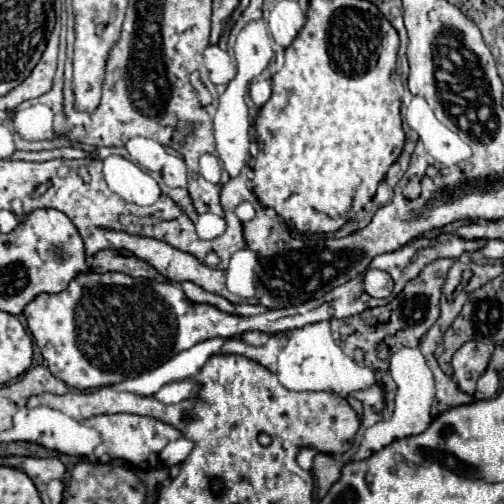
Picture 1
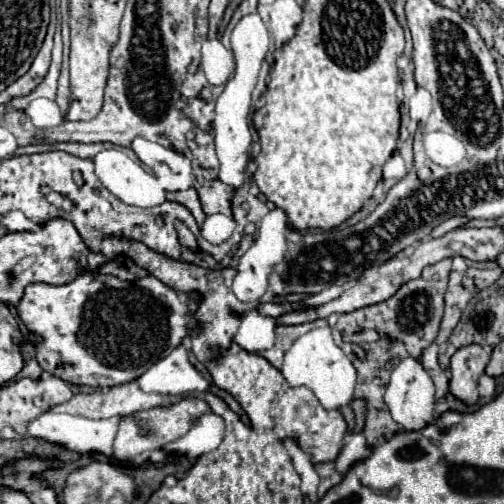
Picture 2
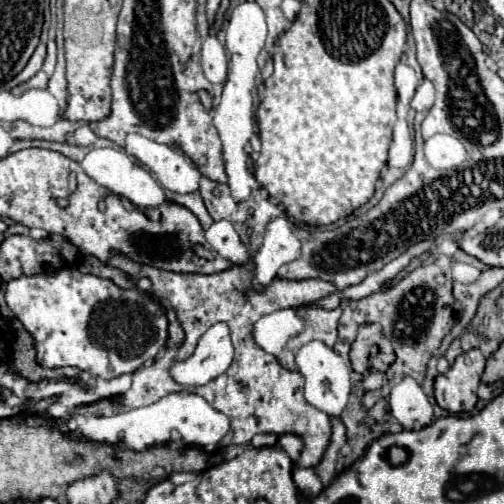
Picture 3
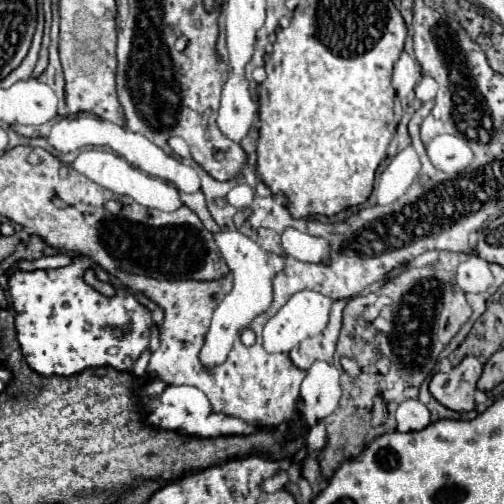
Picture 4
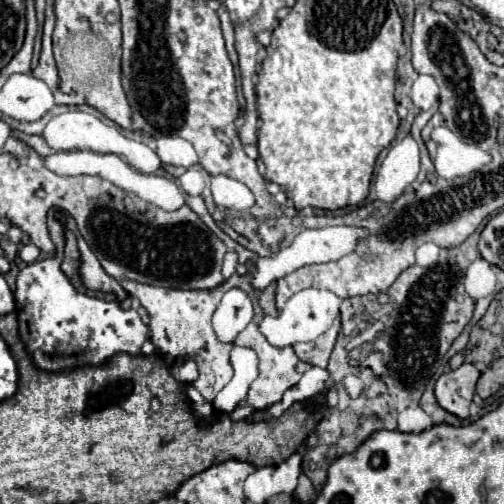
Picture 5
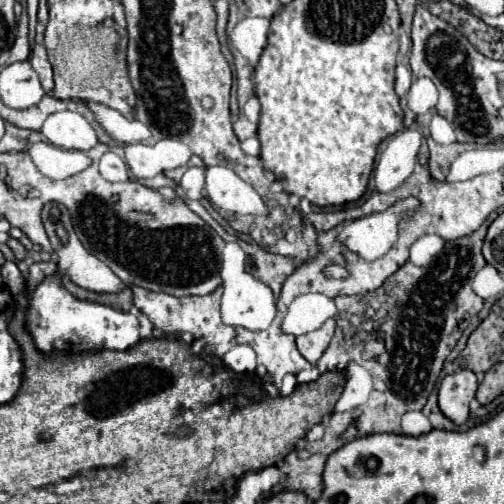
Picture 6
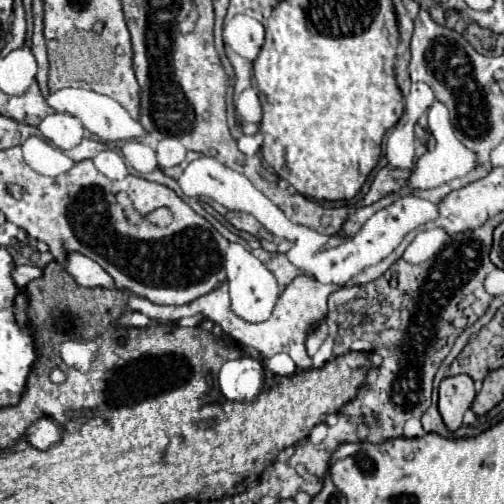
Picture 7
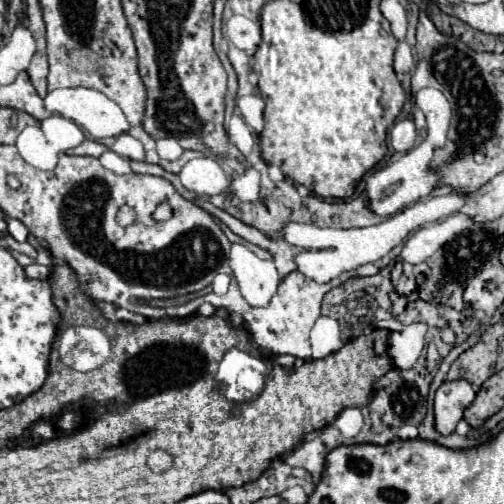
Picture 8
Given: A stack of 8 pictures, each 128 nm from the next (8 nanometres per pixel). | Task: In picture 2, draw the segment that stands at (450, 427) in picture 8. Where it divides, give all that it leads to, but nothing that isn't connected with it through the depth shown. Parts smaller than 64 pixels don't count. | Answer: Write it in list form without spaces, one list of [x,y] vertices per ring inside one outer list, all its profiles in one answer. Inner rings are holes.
[[[478,344],[460,348],[452,356],[450,364],[450,382],[448,382],[450,394],[468,406],[476,404],[478,400],[476,384],[478,378],[484,374],[488,360],[490,360],[488,352]]]

